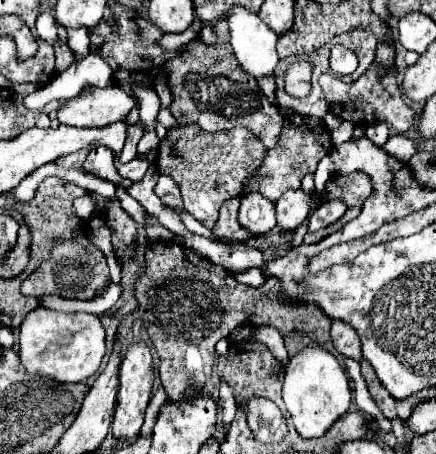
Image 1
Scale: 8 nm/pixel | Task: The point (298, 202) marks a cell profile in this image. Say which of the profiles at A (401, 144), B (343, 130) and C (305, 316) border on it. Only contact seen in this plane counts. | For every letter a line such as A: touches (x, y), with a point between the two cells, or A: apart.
A: apart
B: apart
C: apart

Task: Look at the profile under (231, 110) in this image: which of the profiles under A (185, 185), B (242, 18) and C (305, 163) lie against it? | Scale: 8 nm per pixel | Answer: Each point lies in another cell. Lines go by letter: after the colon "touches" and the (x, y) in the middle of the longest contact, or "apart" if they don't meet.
A: touches (226, 129)
B: touches (235, 54)
C: touches (280, 134)

